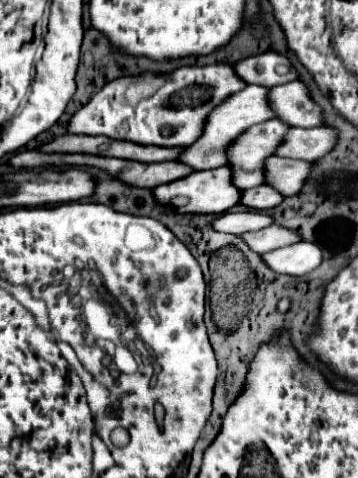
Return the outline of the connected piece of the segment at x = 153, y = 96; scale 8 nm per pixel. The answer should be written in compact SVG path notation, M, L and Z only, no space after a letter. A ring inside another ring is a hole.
M228 64L182 66L170 74L140 74L108 82L70 120L72 134L102 134L154 146L194 144L206 126L208 114L226 98L246 88L246 82Z

